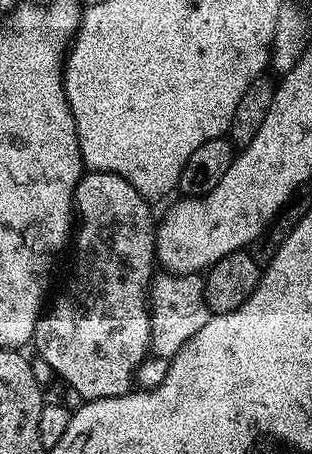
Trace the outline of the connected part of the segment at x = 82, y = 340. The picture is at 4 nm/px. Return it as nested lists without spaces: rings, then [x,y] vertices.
[[[109,172],[84,173],[80,178],[77,188],[75,189],[75,208],[77,211],[77,229],[73,234],[73,250],[75,246],[75,263],[71,266],[71,275],[67,278],[67,283],[63,286],[63,291],[55,298],[55,303],[46,307],[45,313],[40,317],[37,328],[35,329],[35,337],[33,339],[33,347],[38,357],[45,363],[49,364],[52,375],[64,378],[77,393],[80,399],[92,402],[93,400],[101,400],[102,398],[112,398],[113,396],[121,396],[122,394],[130,394],[133,389],[131,381],[135,378],[135,373],[139,370],[139,365],[146,360],[147,354],[152,353],[151,349],[151,303],[149,295],[151,293],[151,284],[157,274],[157,259],[155,256],[155,232],[157,229],[156,215],[151,215],[153,210],[152,203],[146,198],[141,197],[137,192],[137,188],[133,188],[133,184],[129,184],[129,180],[125,180],[116,174]]]

